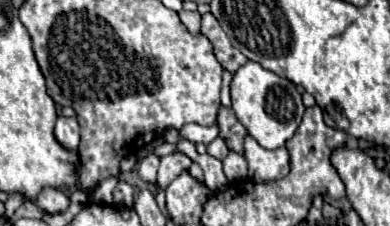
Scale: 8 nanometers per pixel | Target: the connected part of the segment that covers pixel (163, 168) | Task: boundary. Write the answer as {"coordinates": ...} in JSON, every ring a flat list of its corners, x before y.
{"coordinates":[[172,152,168,156,162,156,158,168,158,186,166,188,182,170,188,170,190,164,192,160,182,152]]}

